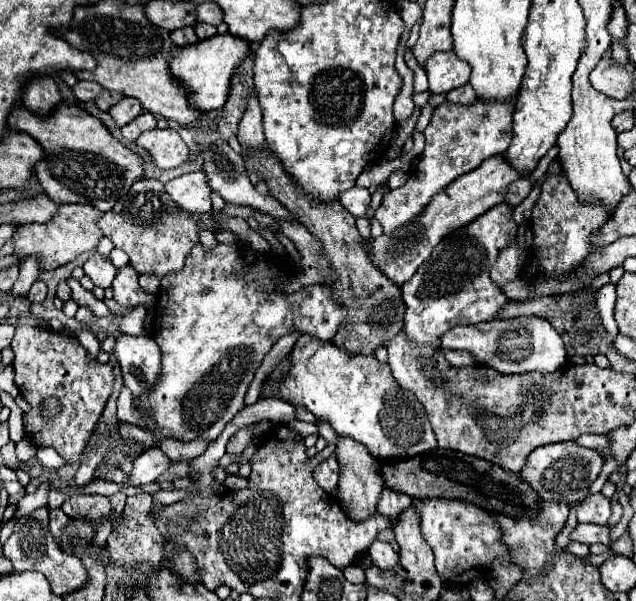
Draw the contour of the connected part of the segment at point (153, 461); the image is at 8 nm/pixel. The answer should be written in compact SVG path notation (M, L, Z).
M152 446L134 460L134 468L128 476L128 484L140 486L140 484L156 482L156 478L164 474L170 468L170 464L172 464L170 458L158 446Z

